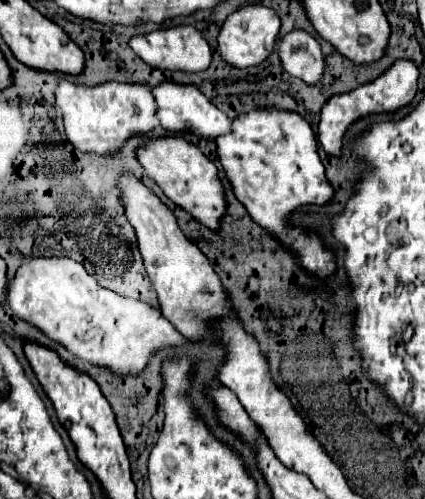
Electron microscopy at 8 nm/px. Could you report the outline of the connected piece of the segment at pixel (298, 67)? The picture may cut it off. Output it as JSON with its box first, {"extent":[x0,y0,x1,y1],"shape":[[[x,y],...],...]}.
{"extent":[279,30,325,84],"shape":[[[293,30],[279,40],[279,60],[291,76],[307,84],[315,84],[325,70],[317,38],[305,30]]]}

